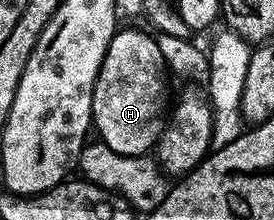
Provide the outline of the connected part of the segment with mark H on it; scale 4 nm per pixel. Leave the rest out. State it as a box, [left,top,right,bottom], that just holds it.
[91,28,169,156]

